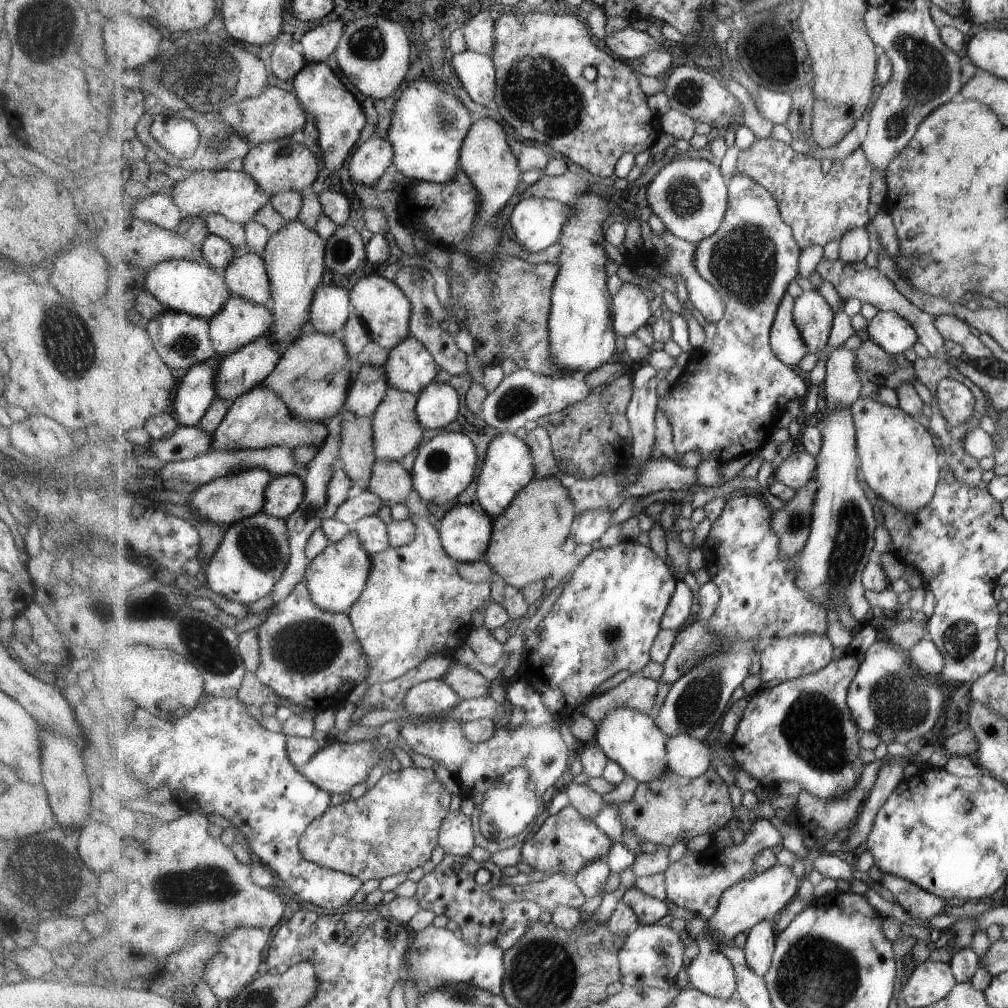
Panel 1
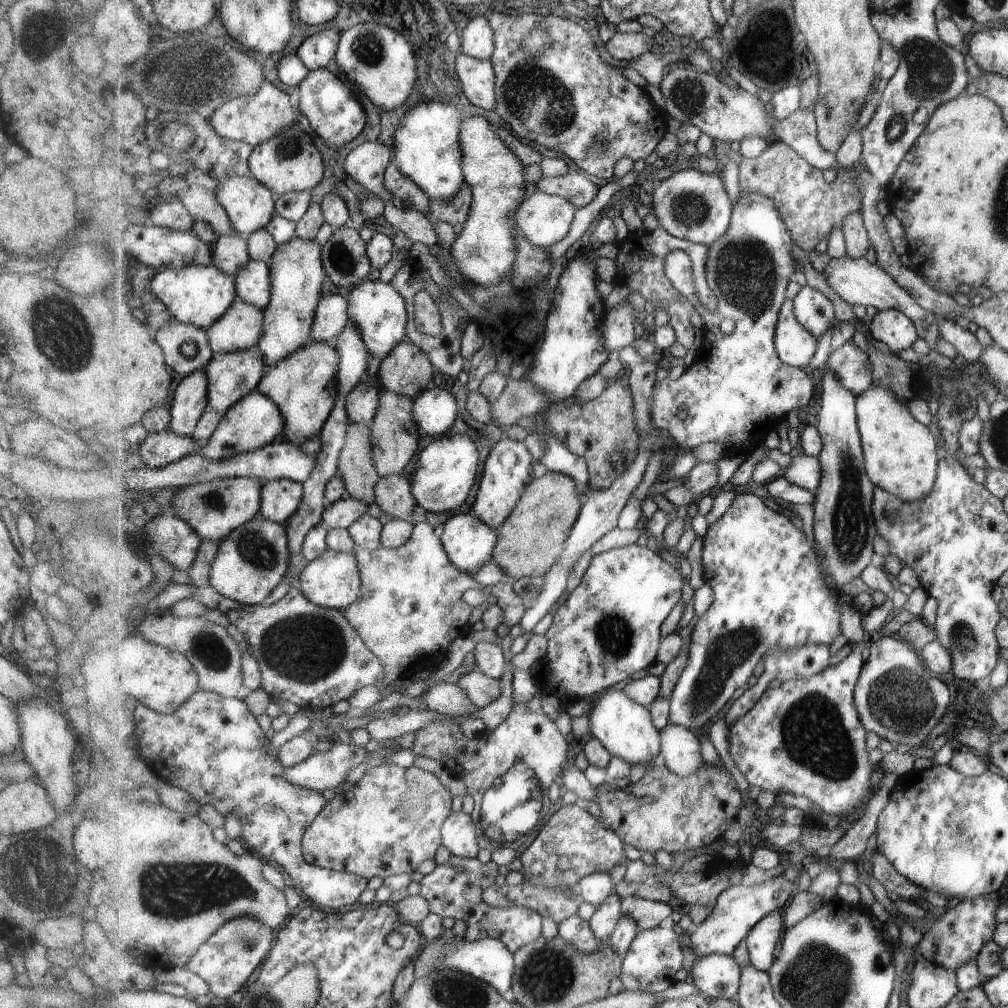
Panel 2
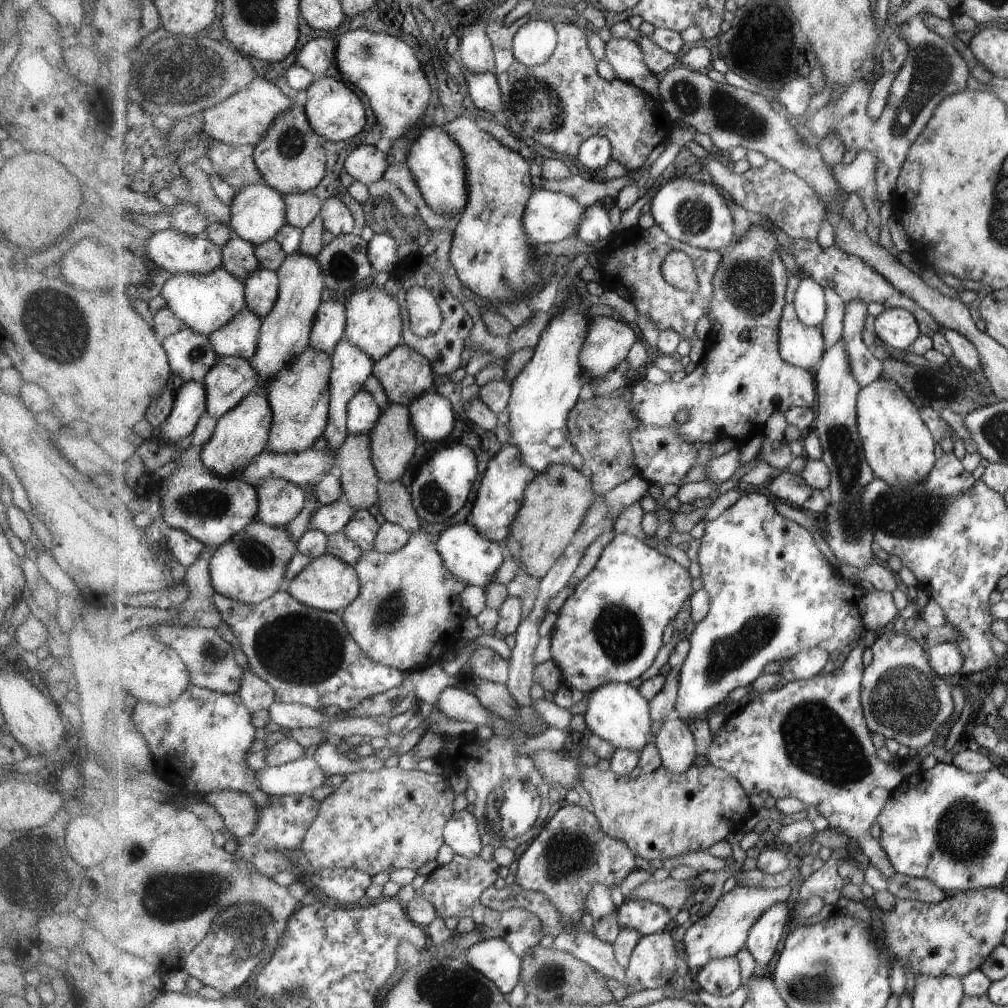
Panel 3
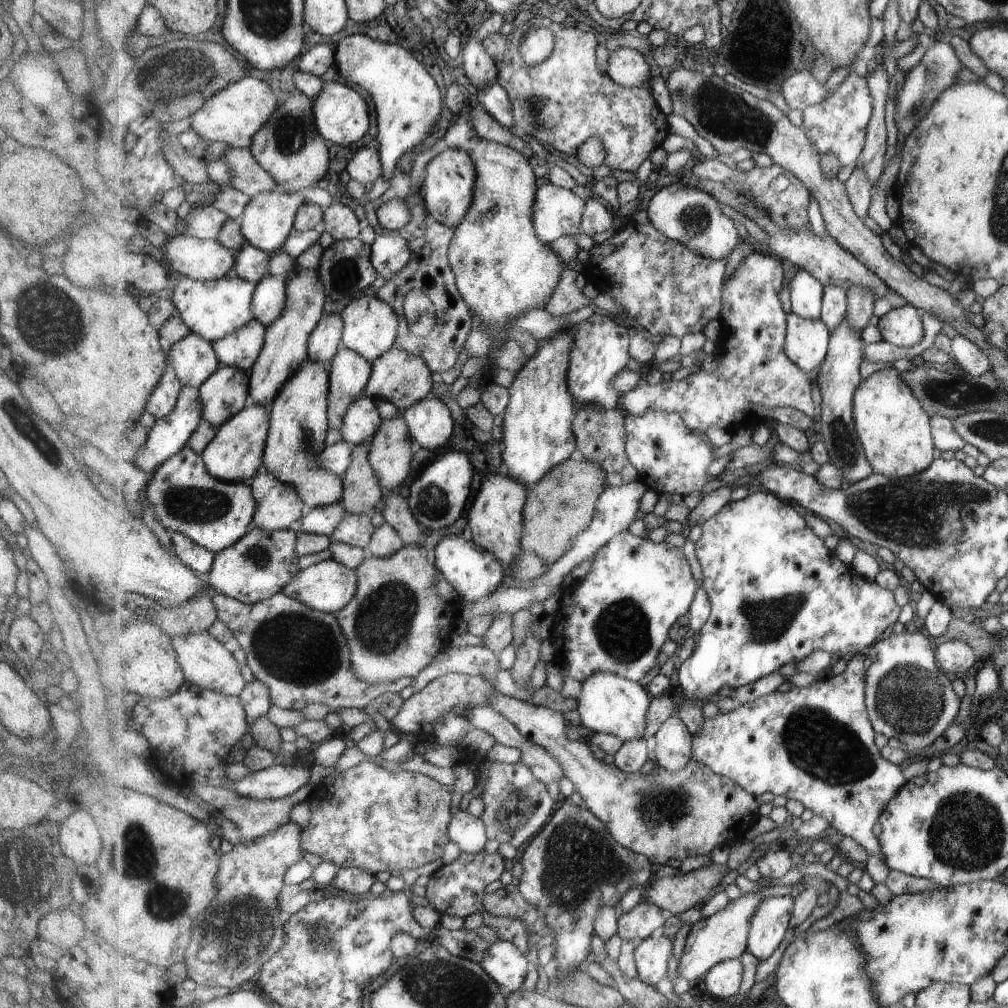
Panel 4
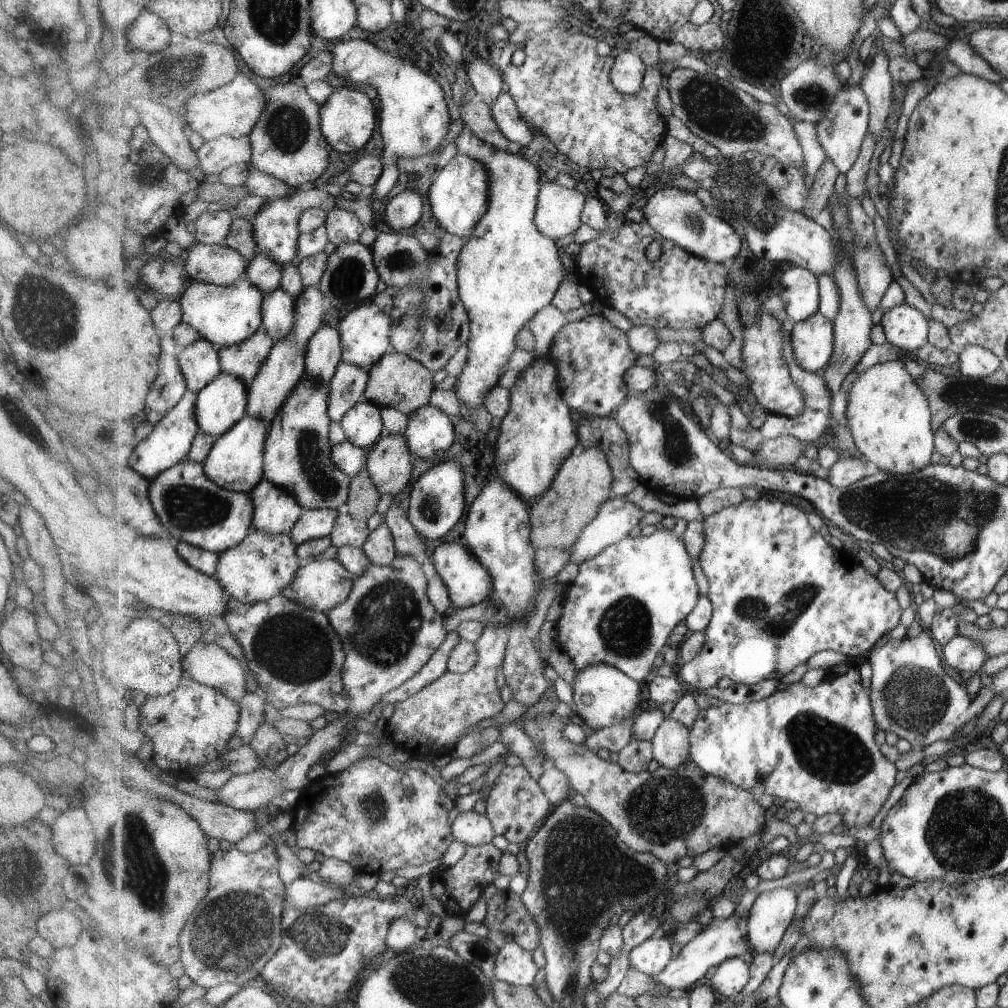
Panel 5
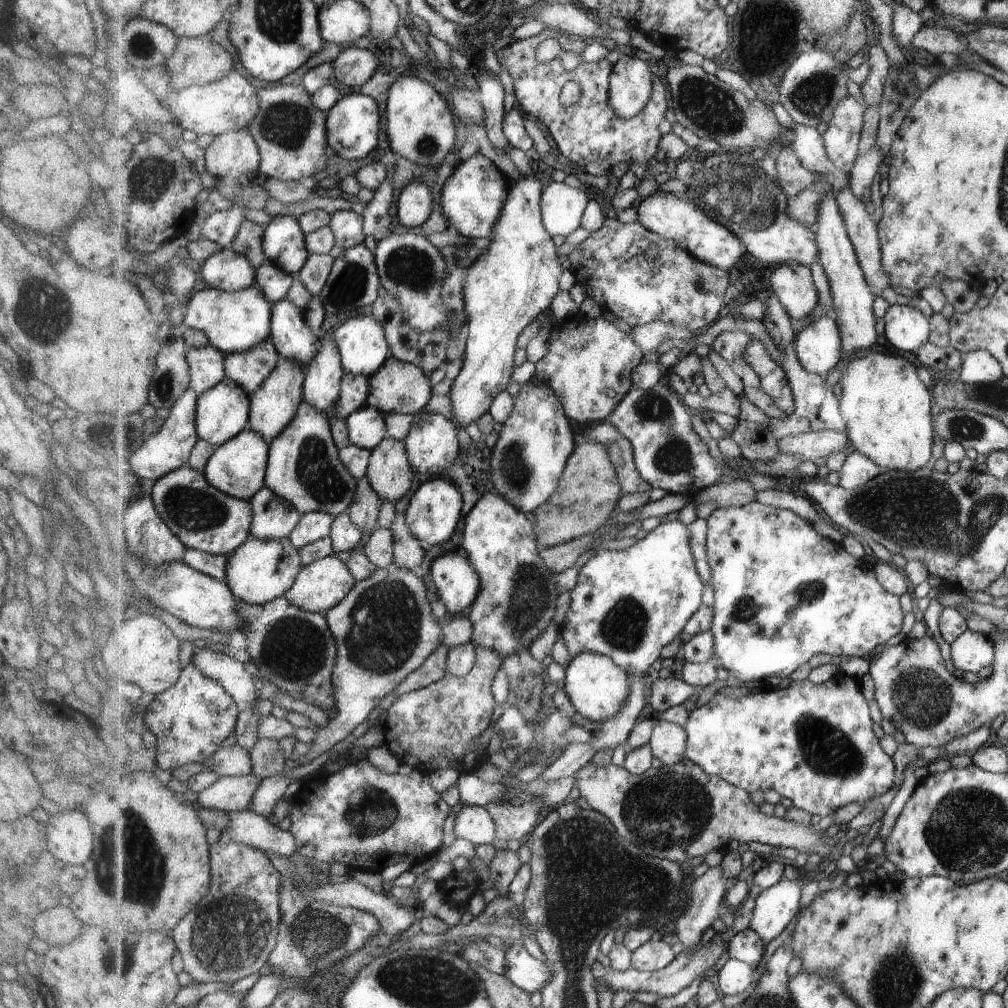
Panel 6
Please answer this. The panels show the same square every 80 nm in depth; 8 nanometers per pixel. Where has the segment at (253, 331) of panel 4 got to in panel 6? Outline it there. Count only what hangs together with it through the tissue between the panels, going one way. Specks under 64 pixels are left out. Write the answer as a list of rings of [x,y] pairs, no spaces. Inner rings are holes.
[[[265,341],[249,351],[226,354],[227,376],[249,394],[254,393],[278,367],[279,359],[281,354],[273,341]]]

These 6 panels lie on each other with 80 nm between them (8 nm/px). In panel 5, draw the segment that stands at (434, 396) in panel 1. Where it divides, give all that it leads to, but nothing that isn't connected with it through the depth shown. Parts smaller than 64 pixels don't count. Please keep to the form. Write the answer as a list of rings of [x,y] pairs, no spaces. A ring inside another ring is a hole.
[[[429,403],[407,416],[409,422],[405,437],[417,457],[429,458],[452,447],[456,428],[447,411]]]

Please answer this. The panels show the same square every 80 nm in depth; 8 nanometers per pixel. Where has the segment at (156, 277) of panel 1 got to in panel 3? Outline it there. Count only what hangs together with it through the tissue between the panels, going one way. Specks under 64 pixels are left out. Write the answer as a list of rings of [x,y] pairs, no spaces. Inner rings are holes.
[[[222,266],[210,273],[175,273],[171,275],[160,287],[157,293],[163,295],[165,306],[169,307],[180,321],[187,327],[195,329],[205,336],[211,336],[217,329],[227,326],[241,311],[244,311],[248,304],[246,301],[246,286],[242,280],[233,276]]]

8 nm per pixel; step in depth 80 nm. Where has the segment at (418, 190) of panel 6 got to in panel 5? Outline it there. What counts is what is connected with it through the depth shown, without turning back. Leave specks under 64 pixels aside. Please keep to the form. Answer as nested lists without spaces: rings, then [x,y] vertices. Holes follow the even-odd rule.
[[[369,38],[340,40],[335,43],[331,52],[334,56],[333,71],[338,77],[349,80],[353,84],[357,82],[370,84],[379,94],[381,103],[379,130],[384,144],[381,154],[384,169],[374,187],[372,210],[377,204],[381,204],[381,200],[384,202],[397,184],[400,175],[398,167],[400,158],[429,156],[430,153],[440,149],[451,122],[449,106],[445,100],[445,92],[429,72],[415,66],[404,56],[385,52]],[[413,189],[399,193],[387,203],[384,202],[384,206],[384,215],[380,218],[393,230],[411,228],[423,216],[423,198]]]

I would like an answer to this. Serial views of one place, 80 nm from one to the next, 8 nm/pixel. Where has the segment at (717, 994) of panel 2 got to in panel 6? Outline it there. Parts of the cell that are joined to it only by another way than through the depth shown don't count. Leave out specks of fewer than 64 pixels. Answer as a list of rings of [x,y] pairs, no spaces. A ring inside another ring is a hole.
[[[729,959],[719,970],[712,975],[714,982],[724,995],[735,996],[749,990],[755,982],[754,965],[737,959]]]

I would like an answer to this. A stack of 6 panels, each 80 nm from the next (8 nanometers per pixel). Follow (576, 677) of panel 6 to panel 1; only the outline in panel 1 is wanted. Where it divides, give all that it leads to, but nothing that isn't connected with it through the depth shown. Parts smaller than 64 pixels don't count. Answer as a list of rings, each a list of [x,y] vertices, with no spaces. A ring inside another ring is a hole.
[[[617,707],[597,728],[598,745],[611,761],[622,766],[637,784],[651,783],[669,770],[668,738],[651,716],[629,707]]]

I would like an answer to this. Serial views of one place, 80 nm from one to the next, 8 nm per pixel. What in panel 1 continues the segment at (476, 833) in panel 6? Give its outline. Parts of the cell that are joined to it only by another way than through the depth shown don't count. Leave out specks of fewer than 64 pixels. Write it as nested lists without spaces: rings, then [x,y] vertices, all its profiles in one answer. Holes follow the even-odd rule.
[[[459,810],[451,811],[443,821],[439,835],[439,846],[445,854],[468,856],[476,846],[472,818]]]

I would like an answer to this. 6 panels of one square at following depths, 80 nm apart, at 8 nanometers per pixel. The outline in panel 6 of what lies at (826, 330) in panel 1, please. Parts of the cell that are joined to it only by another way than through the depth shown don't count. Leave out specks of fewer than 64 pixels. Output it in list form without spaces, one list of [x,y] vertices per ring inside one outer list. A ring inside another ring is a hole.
[[[799,263],[780,265],[771,278],[774,294],[793,320],[812,316],[820,300],[811,267]]]

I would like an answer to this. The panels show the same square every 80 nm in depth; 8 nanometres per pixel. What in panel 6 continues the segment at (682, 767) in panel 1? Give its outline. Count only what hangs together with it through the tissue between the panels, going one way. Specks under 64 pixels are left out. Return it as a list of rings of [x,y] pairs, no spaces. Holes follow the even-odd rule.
[[[667,721],[657,722],[651,740],[654,757],[663,764],[673,766],[686,758],[688,734],[684,726]]]

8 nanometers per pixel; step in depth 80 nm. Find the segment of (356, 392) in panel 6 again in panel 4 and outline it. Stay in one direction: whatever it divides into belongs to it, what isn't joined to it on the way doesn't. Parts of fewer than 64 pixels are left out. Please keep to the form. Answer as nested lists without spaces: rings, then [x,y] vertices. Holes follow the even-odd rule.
[[[341,347],[333,357],[330,369],[330,396],[328,399],[331,429],[337,430],[342,435],[341,426],[344,422],[344,416],[351,404],[366,392],[371,375],[372,362],[369,362],[364,356],[349,347]]]

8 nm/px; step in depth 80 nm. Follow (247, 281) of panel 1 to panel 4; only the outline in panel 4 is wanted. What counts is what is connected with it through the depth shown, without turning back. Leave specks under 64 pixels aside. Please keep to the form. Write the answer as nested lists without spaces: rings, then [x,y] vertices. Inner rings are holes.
[[[277,275],[262,278],[254,292],[254,313],[265,325],[271,324],[283,312],[287,300],[286,280]]]

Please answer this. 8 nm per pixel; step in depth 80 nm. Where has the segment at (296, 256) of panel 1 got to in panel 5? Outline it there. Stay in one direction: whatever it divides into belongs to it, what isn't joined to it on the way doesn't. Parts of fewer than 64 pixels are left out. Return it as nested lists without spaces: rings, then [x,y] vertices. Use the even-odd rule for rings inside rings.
[[[321,286],[305,288],[296,298],[294,308],[294,321],[290,333],[282,339],[274,340],[274,347],[263,363],[262,370],[248,385],[250,398],[248,413],[264,423],[271,424],[278,417],[283,405],[289,400],[289,396],[298,387],[298,384],[307,376],[306,354],[307,345],[313,335],[323,326],[323,318],[327,311],[327,300]]]

